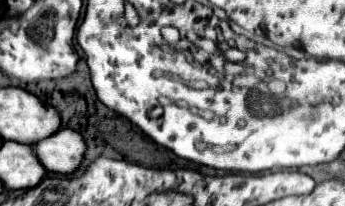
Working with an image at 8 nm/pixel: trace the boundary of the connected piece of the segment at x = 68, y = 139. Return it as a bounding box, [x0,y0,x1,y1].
[32,129,84,173]

